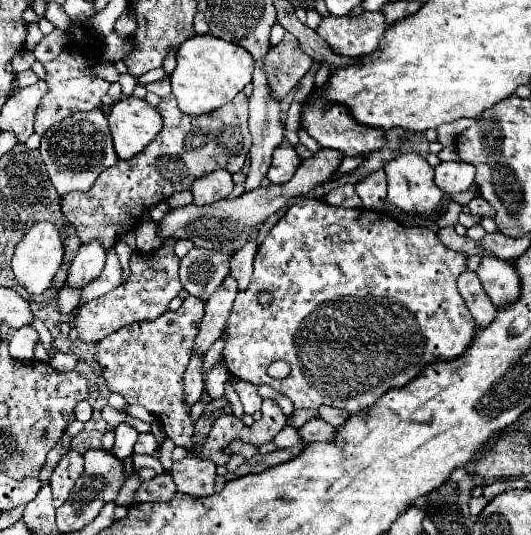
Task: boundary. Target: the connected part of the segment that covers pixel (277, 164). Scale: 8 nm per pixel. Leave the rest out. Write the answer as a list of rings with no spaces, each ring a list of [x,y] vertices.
[[[282,141],[280,147],[272,155],[272,163],[270,163],[270,169],[268,169],[268,179],[272,183],[290,181],[292,175],[296,173],[296,167],[300,165],[300,161],[302,159],[296,153],[296,149],[288,141]]]

